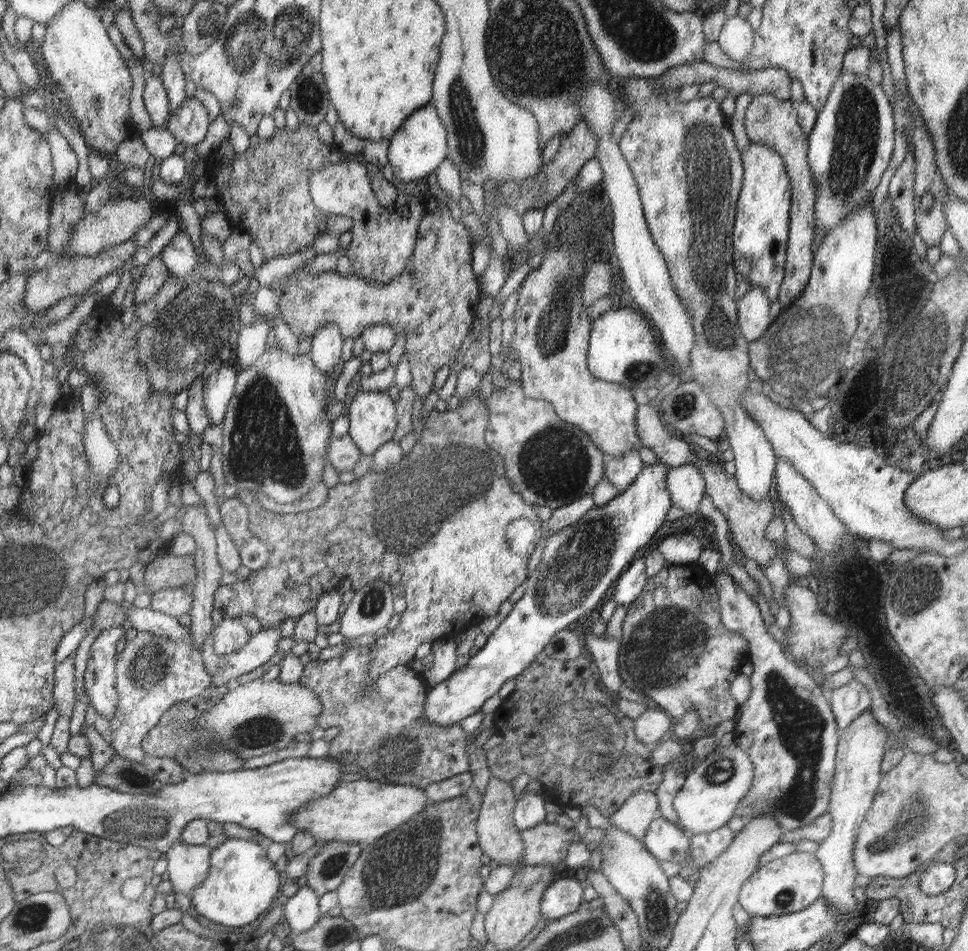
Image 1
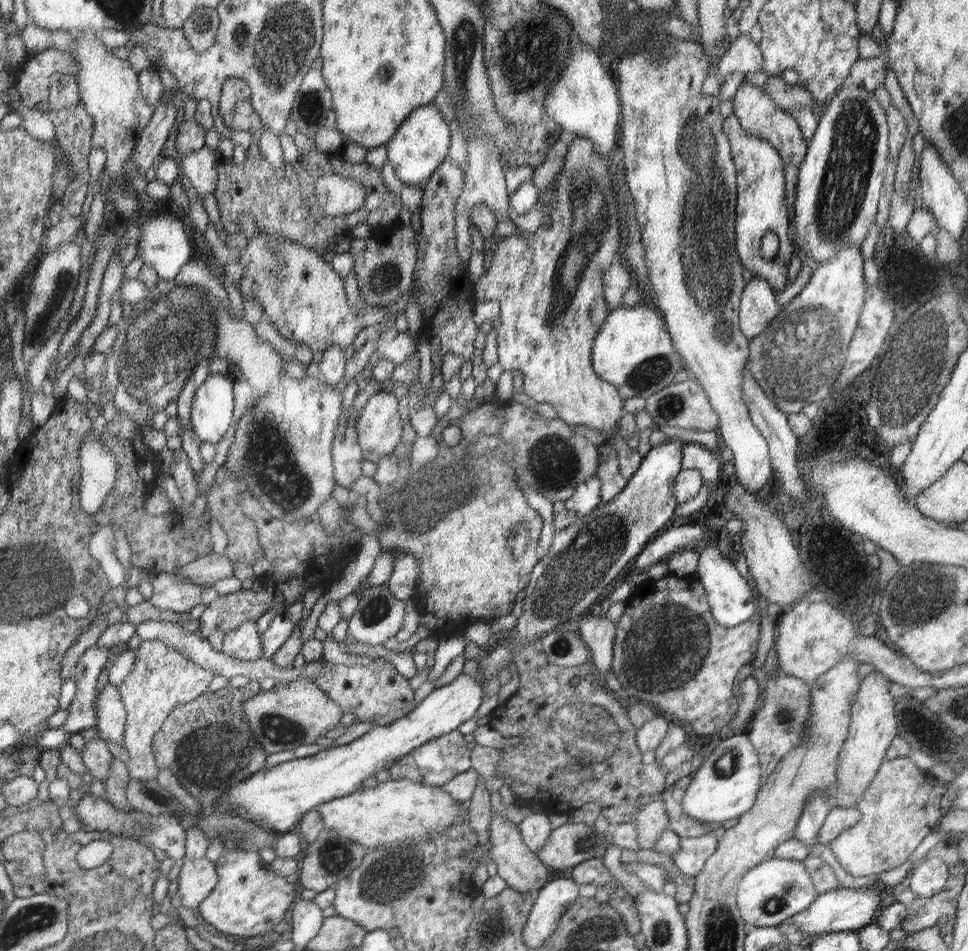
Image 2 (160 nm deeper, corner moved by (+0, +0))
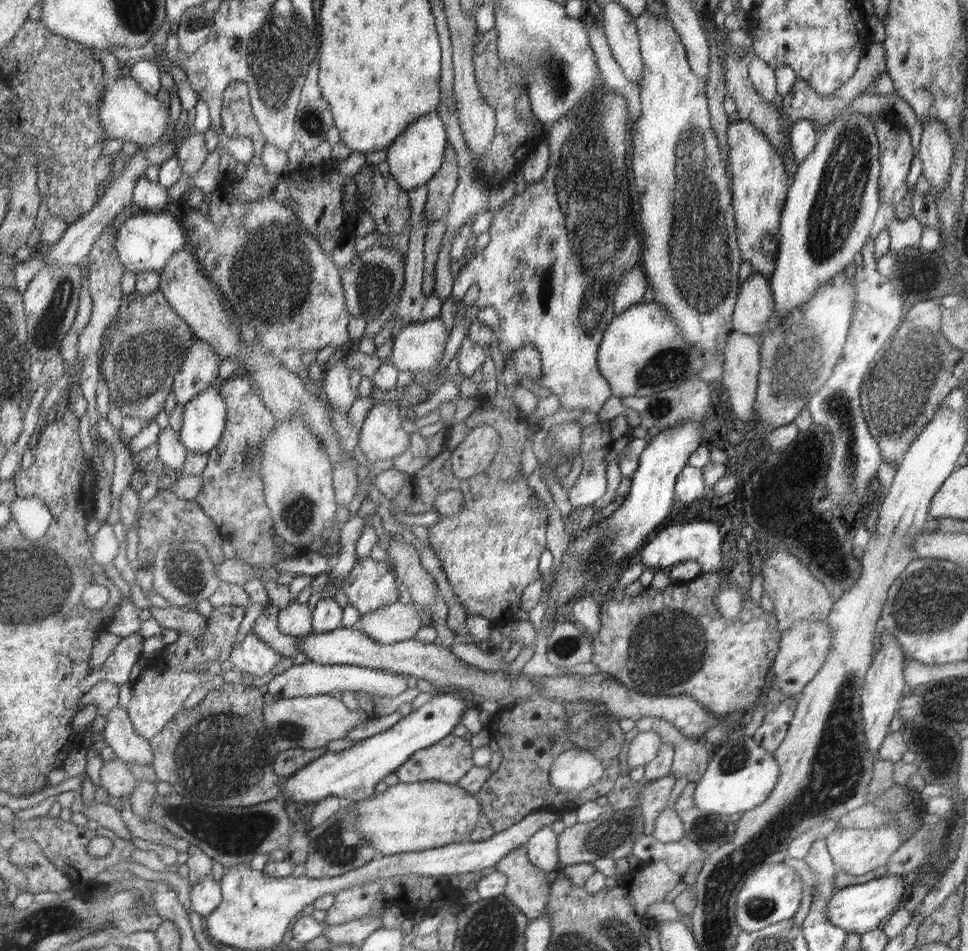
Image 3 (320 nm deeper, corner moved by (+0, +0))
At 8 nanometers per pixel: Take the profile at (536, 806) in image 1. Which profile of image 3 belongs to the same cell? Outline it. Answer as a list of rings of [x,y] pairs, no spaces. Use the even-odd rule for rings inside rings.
[[[544,827],[533,834],[525,844],[528,850],[529,861],[546,873],[554,872],[560,864],[558,852],[558,834],[550,827]]]

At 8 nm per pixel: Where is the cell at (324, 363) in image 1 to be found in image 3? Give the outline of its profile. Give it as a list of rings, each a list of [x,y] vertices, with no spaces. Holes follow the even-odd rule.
[[[341,354],[324,373],[324,392],[334,410],[348,412],[354,401],[357,400],[358,391],[349,381],[351,370],[345,365]]]

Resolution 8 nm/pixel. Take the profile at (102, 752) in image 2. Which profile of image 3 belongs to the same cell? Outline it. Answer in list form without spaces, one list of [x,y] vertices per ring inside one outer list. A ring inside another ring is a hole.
[[[115,758],[109,762],[104,761],[100,769],[100,782],[110,796],[125,798],[134,792],[137,787],[137,780],[128,769],[128,766],[120,759]]]

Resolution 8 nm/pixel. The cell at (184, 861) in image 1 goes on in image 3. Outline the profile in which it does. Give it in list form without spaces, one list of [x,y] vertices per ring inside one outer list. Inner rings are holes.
[[[212,873],[200,879],[190,891],[192,910],[206,918],[221,906],[224,894],[222,894],[221,883],[213,879]]]

